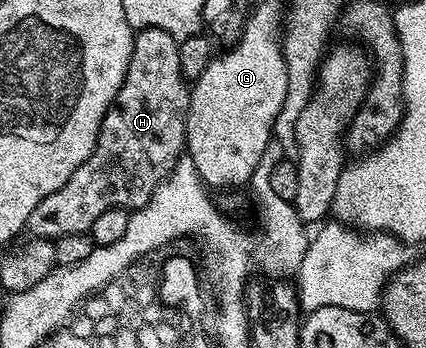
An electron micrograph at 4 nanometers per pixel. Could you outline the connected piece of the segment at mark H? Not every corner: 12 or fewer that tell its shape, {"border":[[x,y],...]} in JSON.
{"border":[[136,31],[91,156],[27,223],[88,234],[186,153],[178,39]]}

